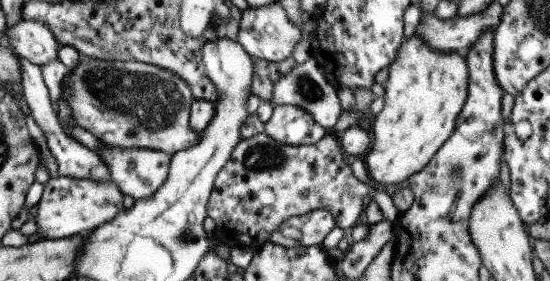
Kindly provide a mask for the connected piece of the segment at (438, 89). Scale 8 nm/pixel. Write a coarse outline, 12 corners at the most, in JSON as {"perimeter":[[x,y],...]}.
{"perimeter":[[400,47],[364,154],[375,186],[405,185],[451,136],[464,54]]}

